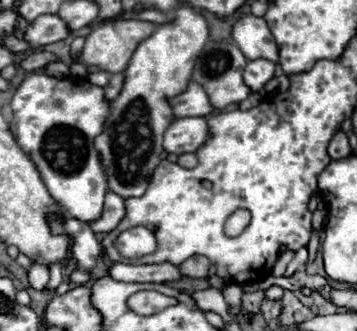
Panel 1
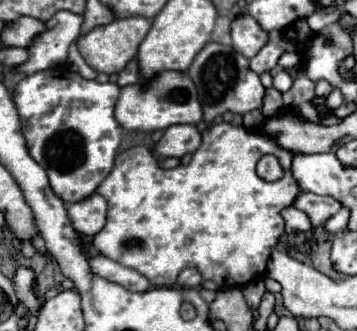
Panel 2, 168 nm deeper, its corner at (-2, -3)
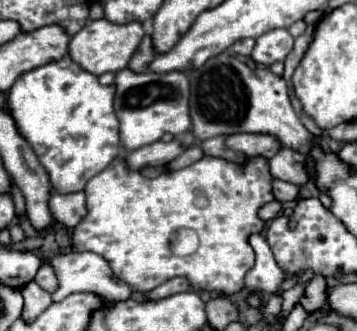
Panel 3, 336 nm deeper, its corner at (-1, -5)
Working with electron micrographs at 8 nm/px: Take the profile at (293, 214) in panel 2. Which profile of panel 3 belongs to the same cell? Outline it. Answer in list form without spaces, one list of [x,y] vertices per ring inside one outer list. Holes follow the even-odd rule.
[[[270,201],[258,209],[258,217],[264,221],[272,221],[282,211],[282,205],[278,201]]]

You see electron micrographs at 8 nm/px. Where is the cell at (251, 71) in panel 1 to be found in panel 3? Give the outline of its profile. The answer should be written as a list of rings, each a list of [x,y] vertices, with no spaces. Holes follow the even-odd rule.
[[[274,29],[256,39],[252,59],[260,65],[270,67],[276,61],[284,61],[286,55],[292,51],[292,45],[294,39],[286,29]]]

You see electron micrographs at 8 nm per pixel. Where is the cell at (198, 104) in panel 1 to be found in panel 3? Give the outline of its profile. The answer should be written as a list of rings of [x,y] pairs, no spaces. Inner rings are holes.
[[[122,69],[116,73],[114,113],[120,121],[120,145],[128,151],[156,143],[164,133],[182,135],[190,129],[188,95],[190,81],[186,73],[166,73],[166,77],[154,77],[154,73],[136,73]]]

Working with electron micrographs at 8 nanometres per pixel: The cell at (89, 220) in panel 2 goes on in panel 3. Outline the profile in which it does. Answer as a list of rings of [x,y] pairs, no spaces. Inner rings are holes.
[[[50,189],[48,207],[50,207],[50,213],[56,221],[60,221],[66,227],[74,227],[86,215],[84,191],[58,193],[56,189]]]

